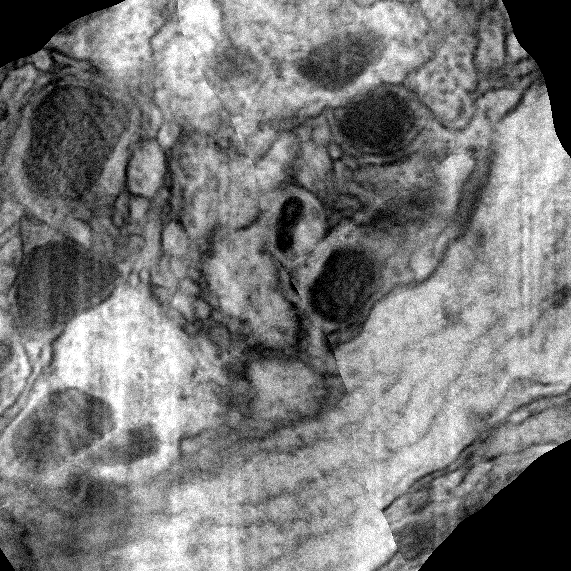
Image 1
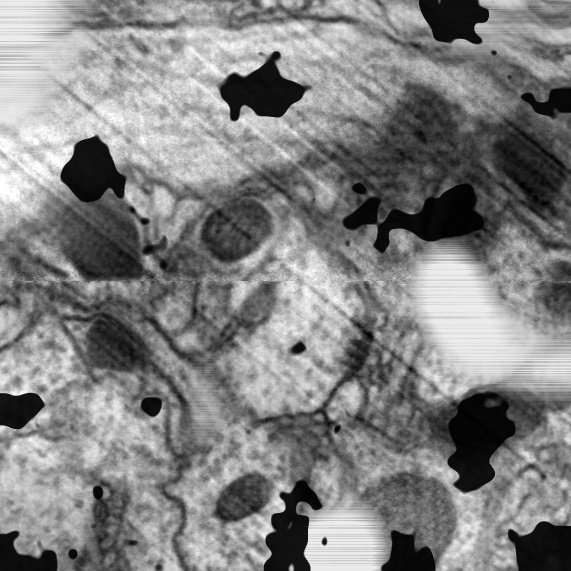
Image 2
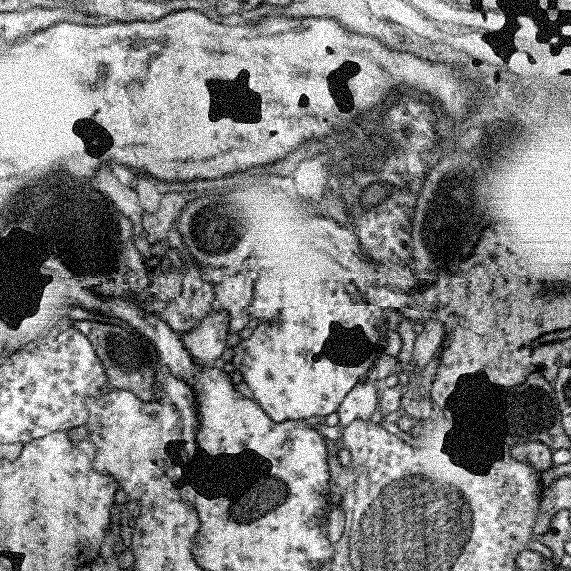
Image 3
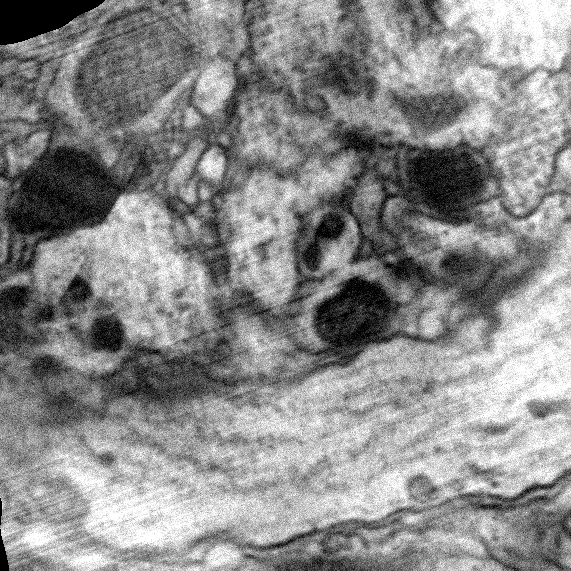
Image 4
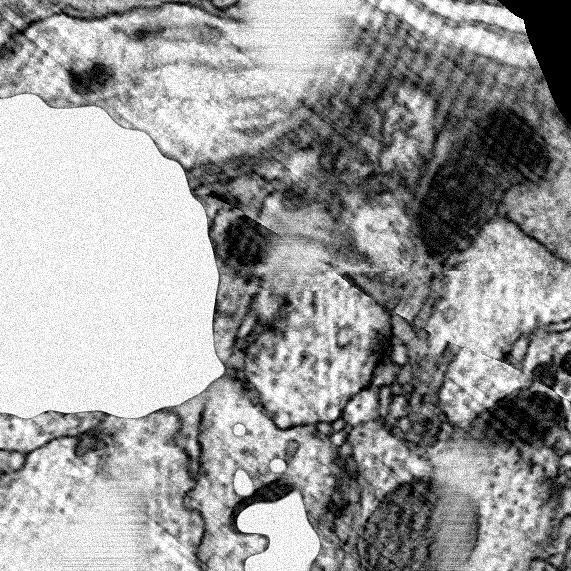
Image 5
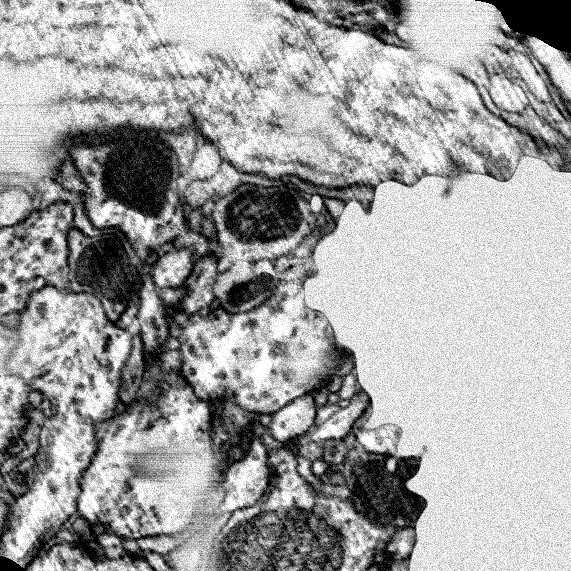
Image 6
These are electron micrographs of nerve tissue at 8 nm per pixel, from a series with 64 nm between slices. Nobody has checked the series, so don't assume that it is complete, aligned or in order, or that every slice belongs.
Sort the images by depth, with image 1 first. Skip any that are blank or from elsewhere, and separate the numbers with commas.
1, 4, 6, 2, 3, 5

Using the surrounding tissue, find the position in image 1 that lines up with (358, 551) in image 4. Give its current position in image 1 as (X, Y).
(445, 500)

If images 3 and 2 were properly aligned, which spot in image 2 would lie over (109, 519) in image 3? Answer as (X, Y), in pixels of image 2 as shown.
(94, 516)

